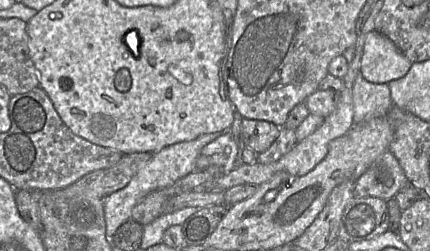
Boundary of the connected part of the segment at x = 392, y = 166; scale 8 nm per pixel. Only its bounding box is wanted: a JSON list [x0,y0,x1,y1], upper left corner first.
[354,151,408,201]

